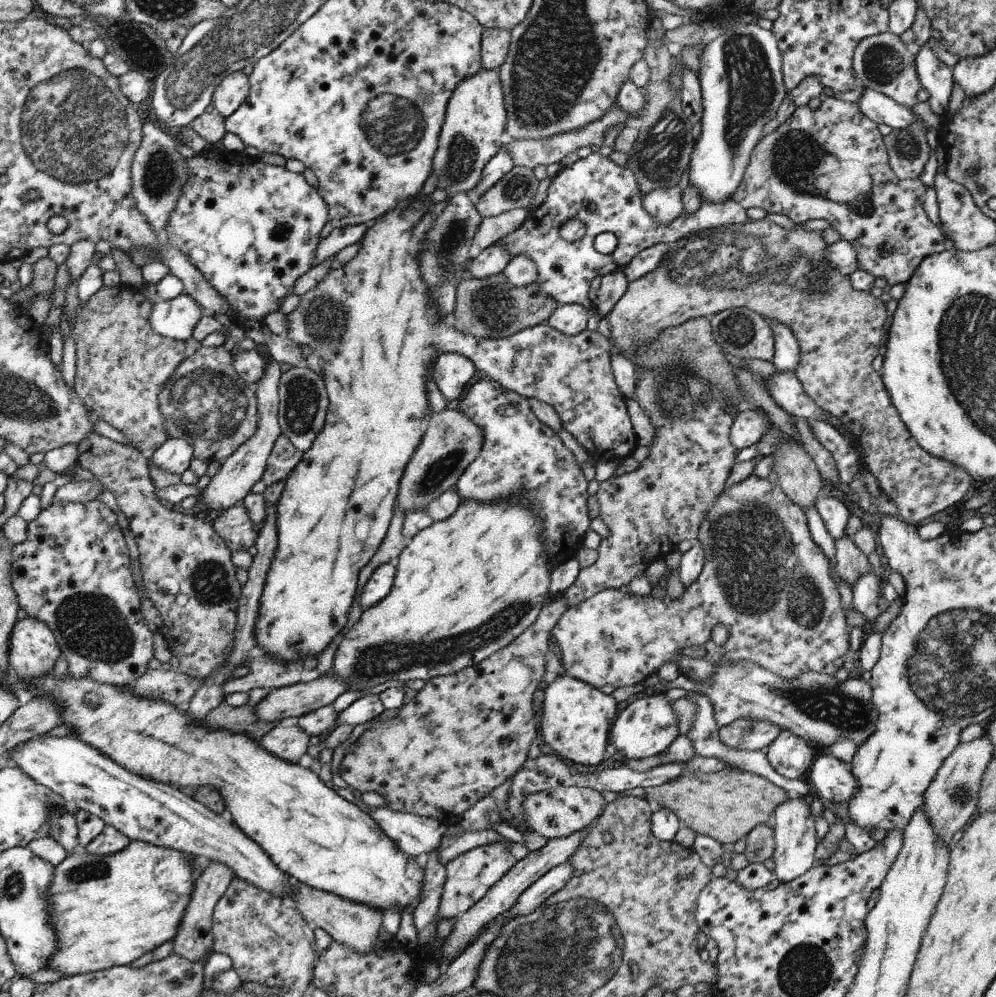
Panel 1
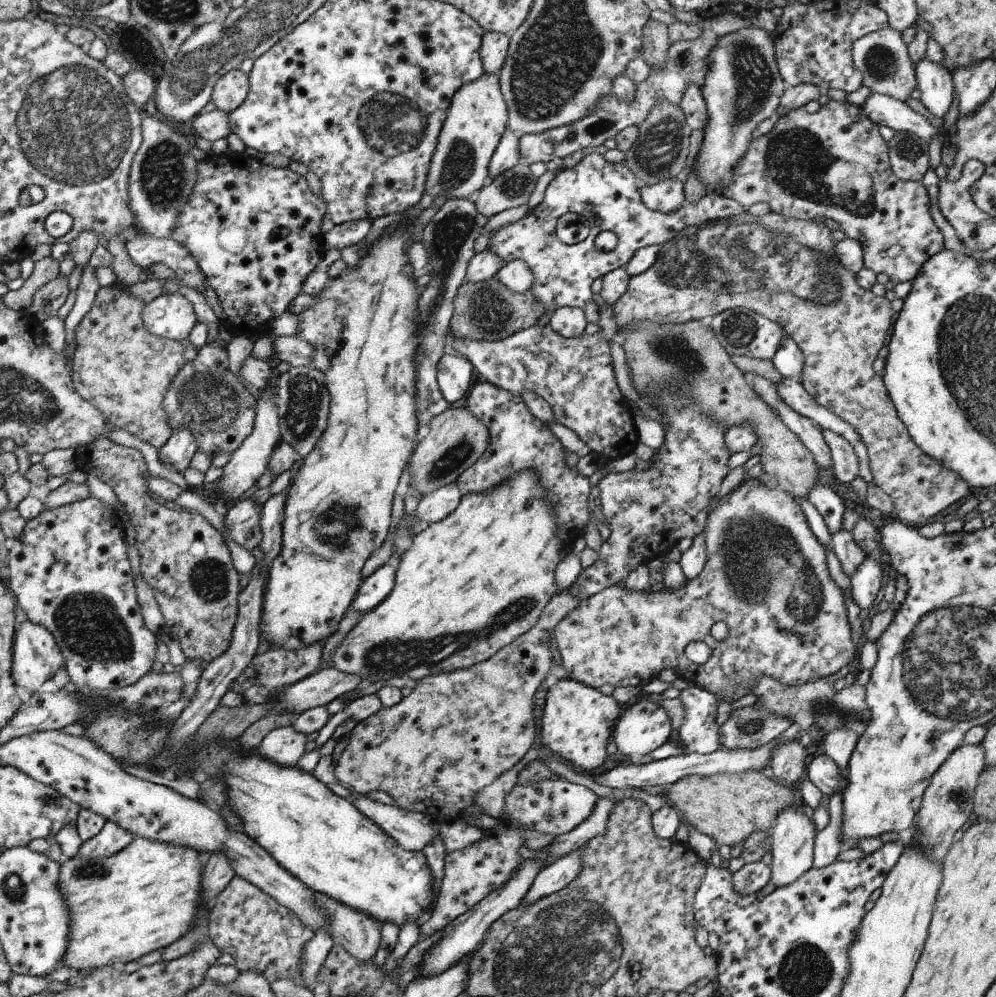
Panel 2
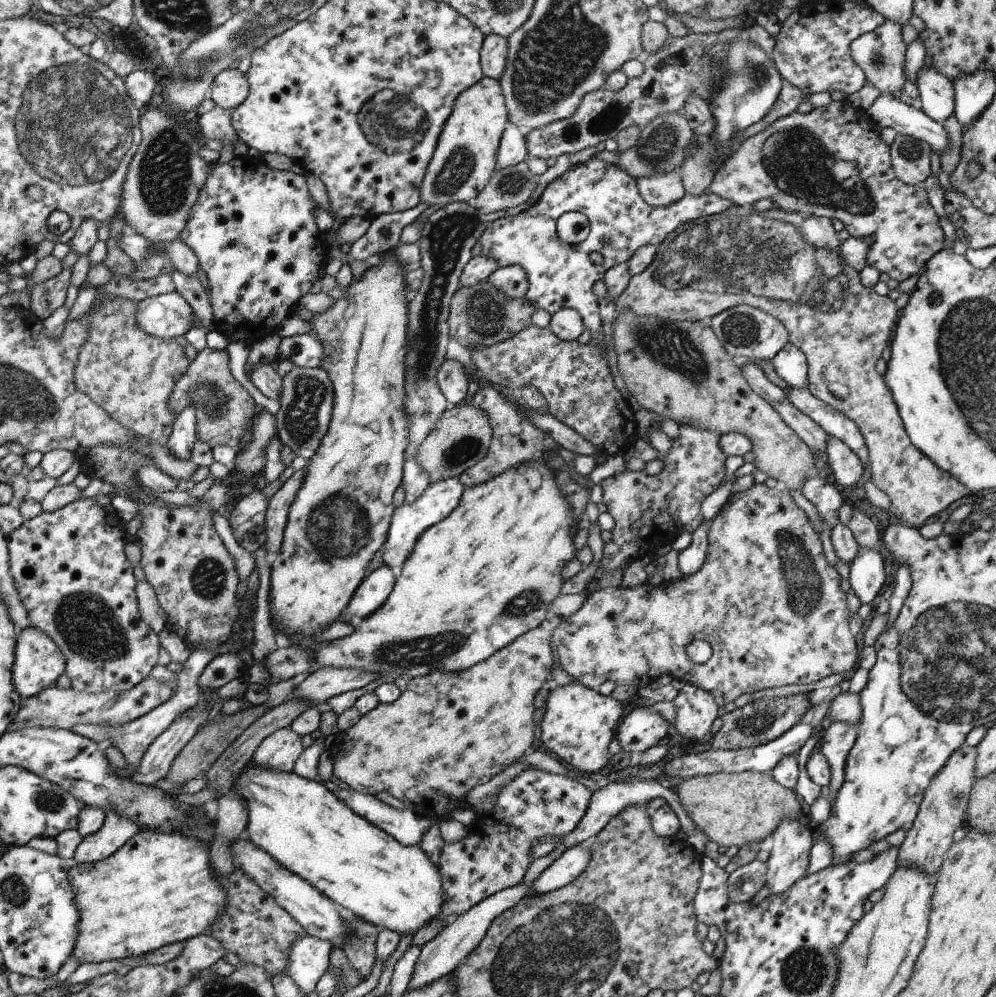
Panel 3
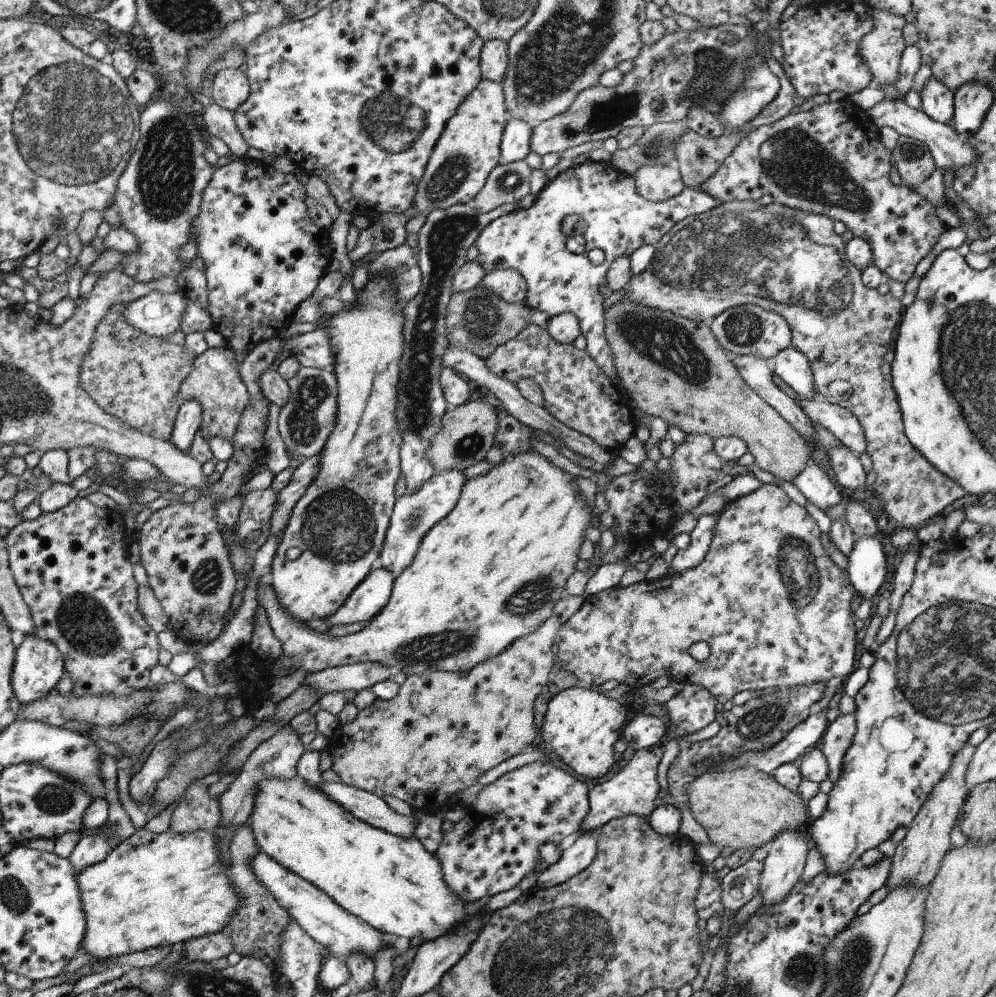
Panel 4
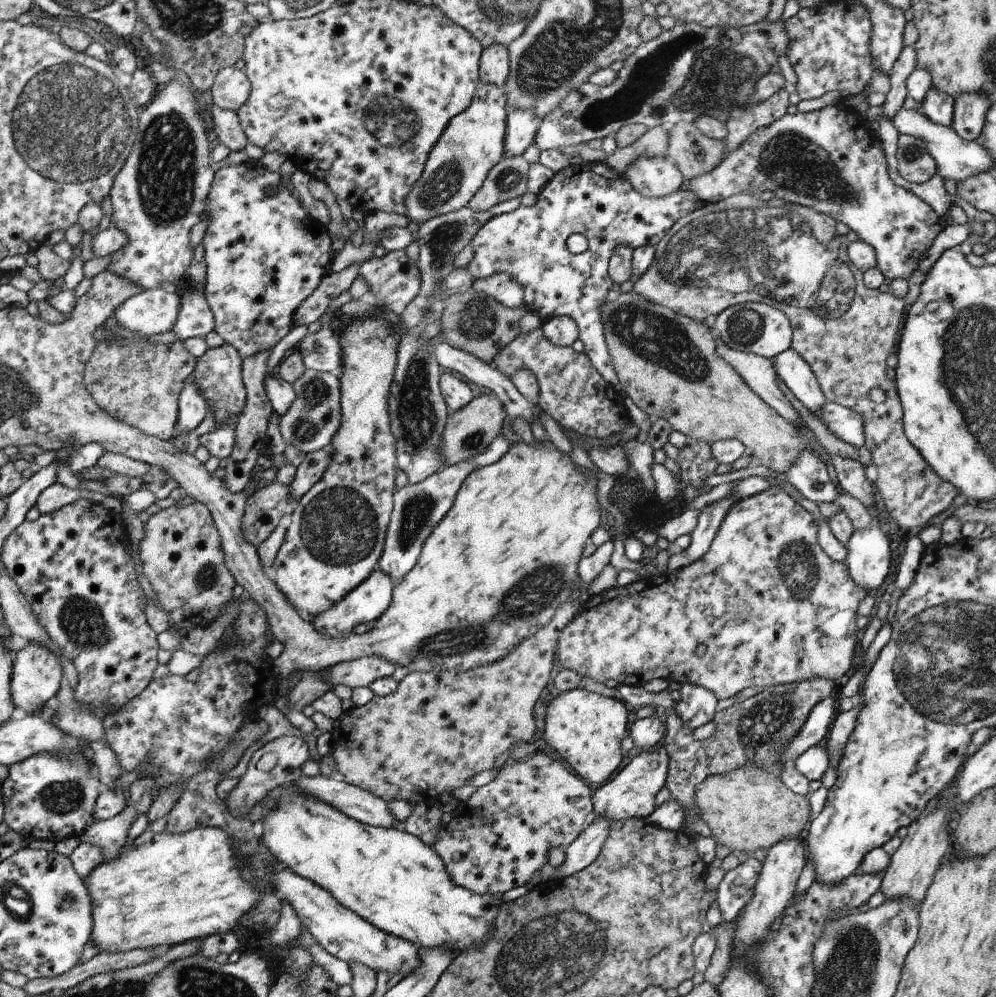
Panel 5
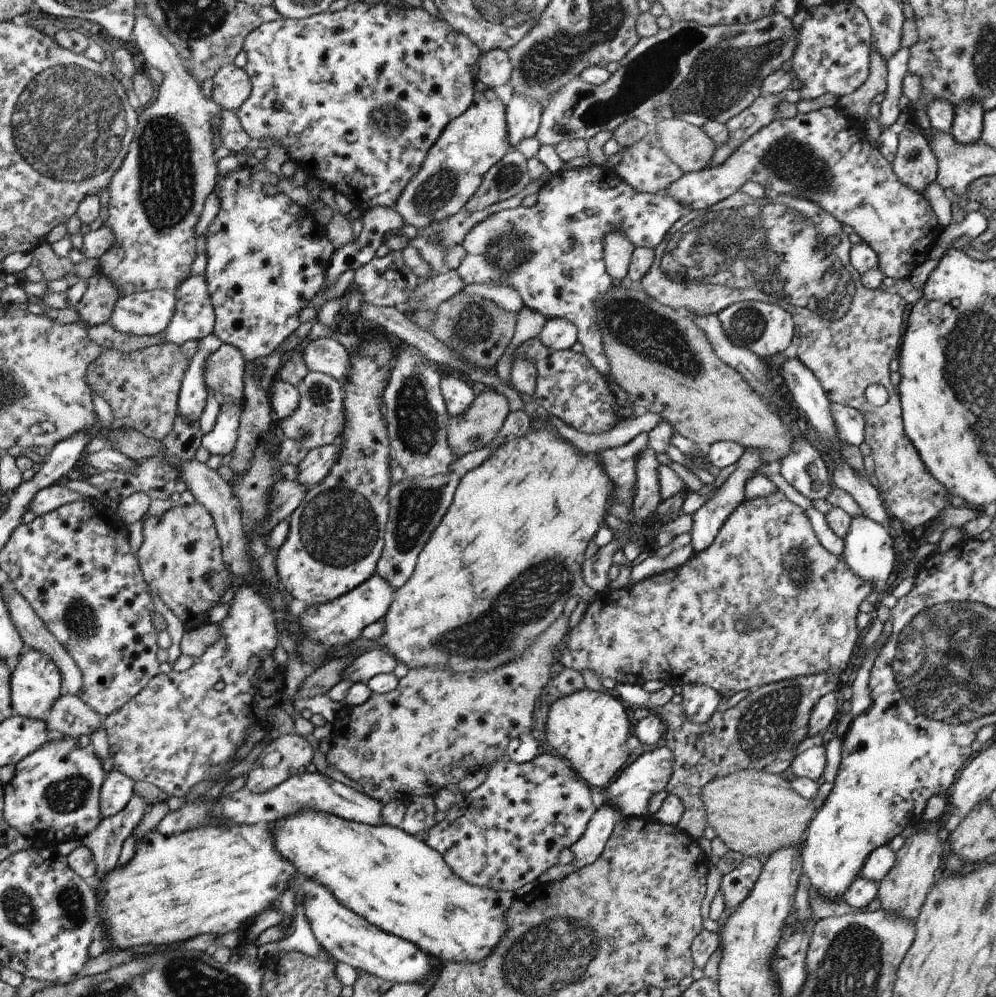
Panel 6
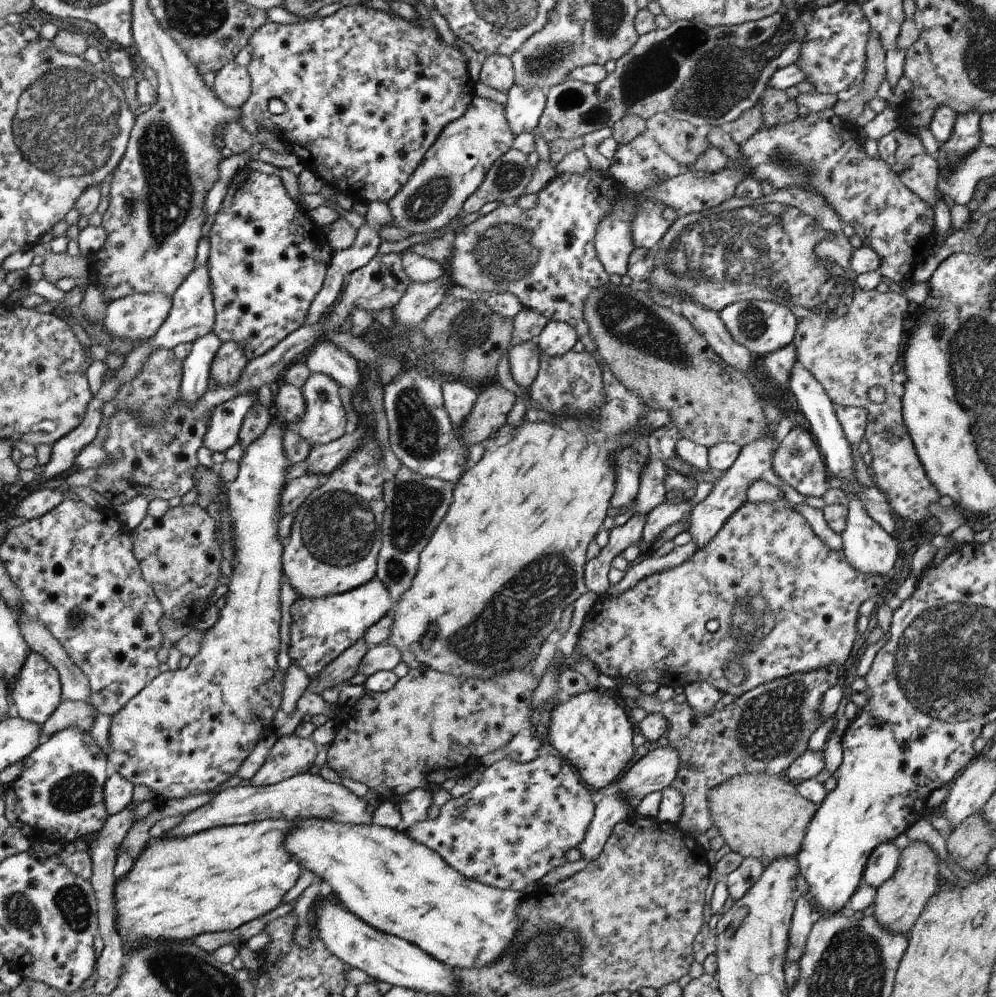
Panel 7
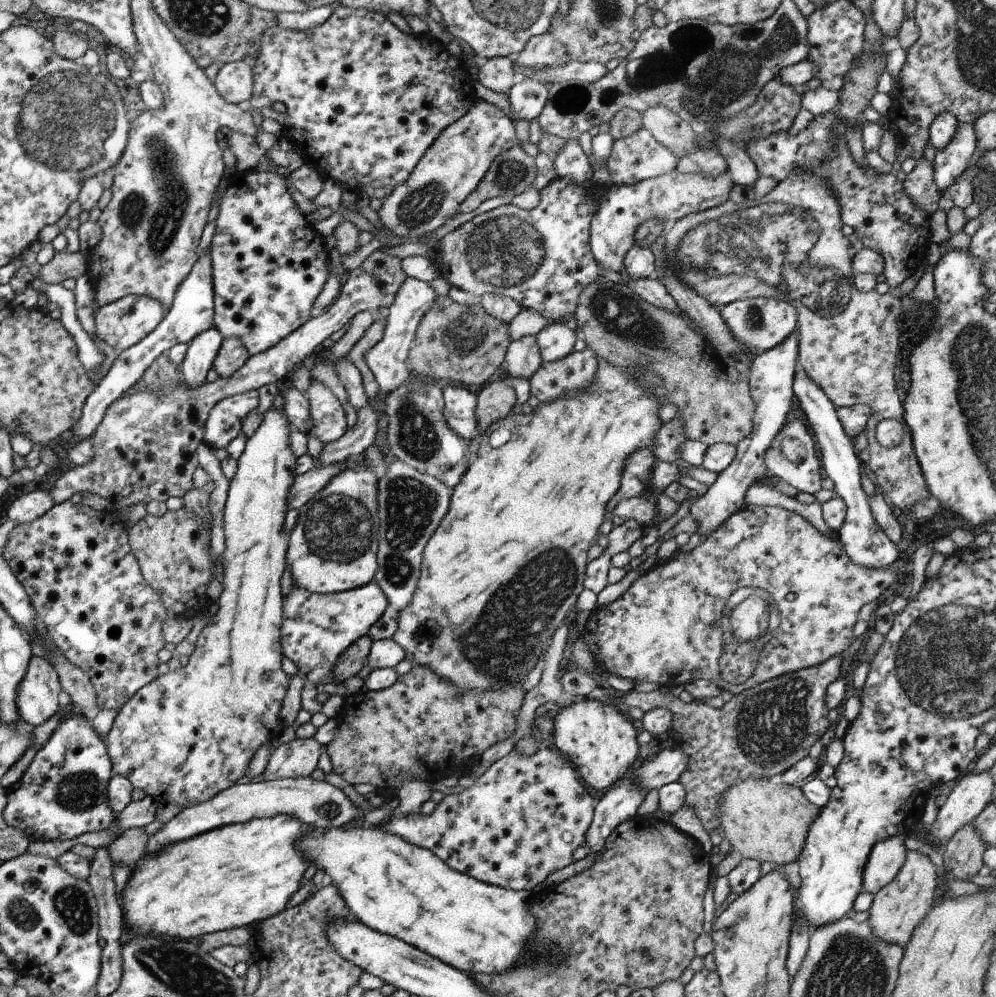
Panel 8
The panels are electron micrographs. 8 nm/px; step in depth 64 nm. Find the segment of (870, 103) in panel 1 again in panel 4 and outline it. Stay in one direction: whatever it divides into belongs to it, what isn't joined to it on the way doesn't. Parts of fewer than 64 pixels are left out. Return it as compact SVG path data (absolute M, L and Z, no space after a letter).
M882 100L880 104L866 110L866 116L877 128L888 126L894 129L899 136L906 136L927 145L933 157L935 168L953 170L956 174L960 168L978 162L976 148L967 142L967 139L961 134L956 133L952 126L932 120L921 109L910 108L904 101Z

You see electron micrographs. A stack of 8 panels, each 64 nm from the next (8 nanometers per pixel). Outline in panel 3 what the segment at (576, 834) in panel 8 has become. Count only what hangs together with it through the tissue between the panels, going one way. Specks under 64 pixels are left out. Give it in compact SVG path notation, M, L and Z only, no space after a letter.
M534 767L521 771L500 790L492 814L478 810L483 819L467 827L469 836L443 846L438 867L445 901L439 915L415 932L412 946L425 945L458 915L495 892L522 881L532 863L529 855L532 845L543 836L561 838L572 832L586 814L592 793L584 784L562 775Z

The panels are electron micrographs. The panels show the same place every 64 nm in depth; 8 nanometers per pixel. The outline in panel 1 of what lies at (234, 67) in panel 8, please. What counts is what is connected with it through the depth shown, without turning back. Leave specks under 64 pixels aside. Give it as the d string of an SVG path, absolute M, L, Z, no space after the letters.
M242 71L228 73L213 91L211 104L225 118L231 116L245 102L249 94L249 76Z

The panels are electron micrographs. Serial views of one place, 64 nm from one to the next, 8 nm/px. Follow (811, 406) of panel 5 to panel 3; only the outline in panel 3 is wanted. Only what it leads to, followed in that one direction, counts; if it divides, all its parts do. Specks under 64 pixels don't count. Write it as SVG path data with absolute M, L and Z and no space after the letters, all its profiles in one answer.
M792 343L786 344L773 359L774 370L792 388L808 388L808 362L805 354Z

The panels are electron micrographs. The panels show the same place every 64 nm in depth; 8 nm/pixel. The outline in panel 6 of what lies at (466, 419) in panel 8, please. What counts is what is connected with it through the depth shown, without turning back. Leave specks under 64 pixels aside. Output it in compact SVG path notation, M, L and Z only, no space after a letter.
M444 371L441 390L450 417L456 418L464 414L475 400L472 388L455 373Z

